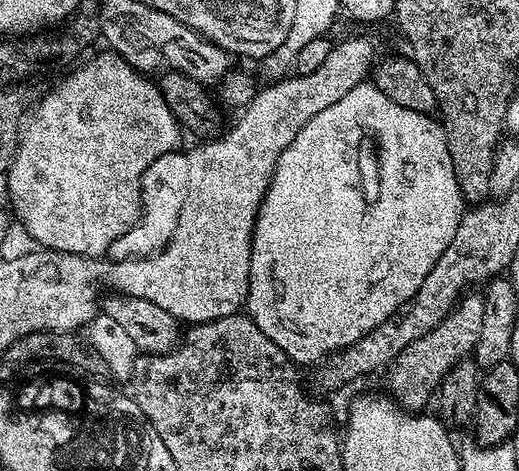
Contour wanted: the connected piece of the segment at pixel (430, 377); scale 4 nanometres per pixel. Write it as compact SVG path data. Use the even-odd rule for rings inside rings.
M472 289L461 295L459 303L437 327L430 329L430 333L418 337L418 341L406 345L406 349L402 349L402 353L398 353L398 357L392 360L386 371L387 394L404 410L413 413L423 412L427 408L424 406L431 399L433 402L440 382L448 376L450 369L475 352L478 336L482 330L482 316L485 313L484 296L479 290Z

